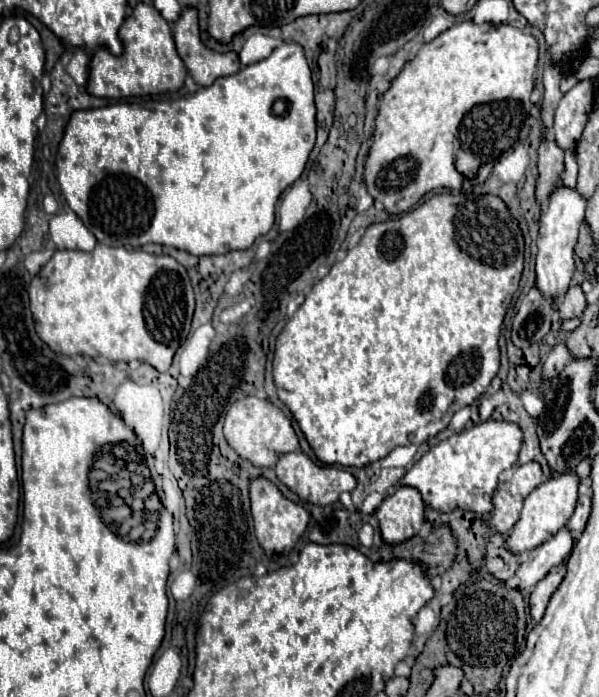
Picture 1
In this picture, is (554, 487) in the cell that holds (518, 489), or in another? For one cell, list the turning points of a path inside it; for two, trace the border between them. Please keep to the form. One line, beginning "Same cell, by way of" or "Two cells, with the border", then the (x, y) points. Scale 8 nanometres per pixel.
Two cells, with the border (508, 535), (510, 535), (511, 530), (518, 522), (525, 498), (539, 484), (542, 484), (545, 479)

